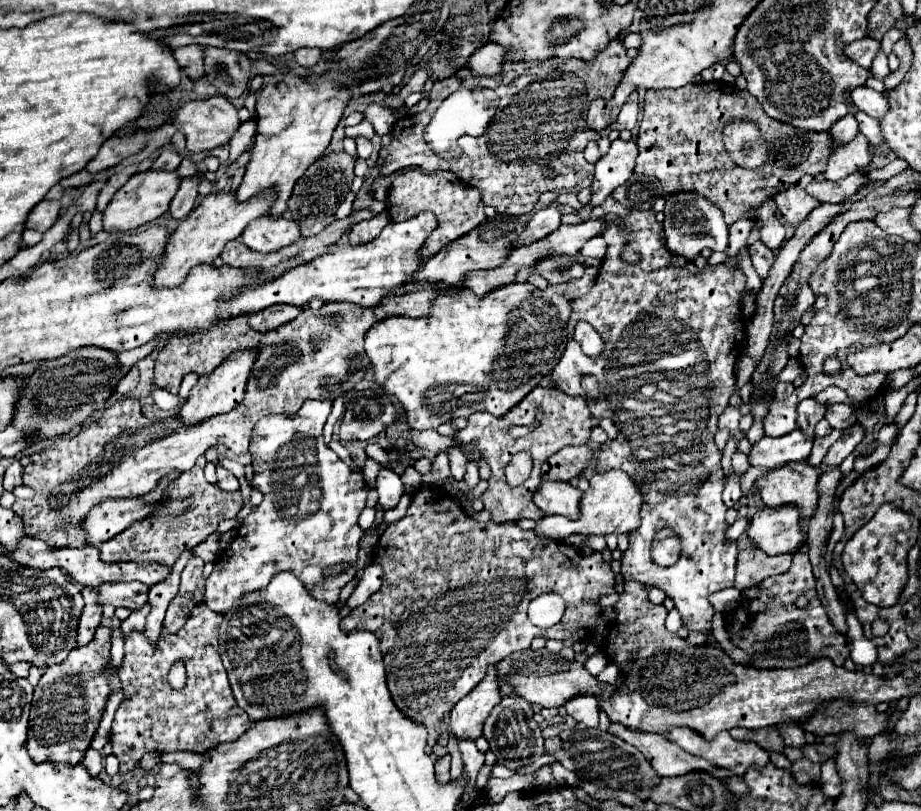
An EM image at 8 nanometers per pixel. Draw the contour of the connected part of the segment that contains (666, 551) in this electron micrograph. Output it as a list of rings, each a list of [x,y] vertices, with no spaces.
[[[670,526],[658,530],[652,543],[652,558],[660,566],[671,566],[678,560],[680,554],[680,540]]]

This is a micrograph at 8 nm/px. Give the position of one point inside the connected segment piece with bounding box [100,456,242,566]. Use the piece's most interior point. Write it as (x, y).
(162, 539)

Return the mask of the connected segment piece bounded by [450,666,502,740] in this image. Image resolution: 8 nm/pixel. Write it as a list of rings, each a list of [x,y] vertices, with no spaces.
[[[490,666],[486,676],[470,694],[466,694],[450,710],[450,732],[456,738],[476,740],[482,734],[482,724],[490,716],[490,710],[502,700],[496,666]]]

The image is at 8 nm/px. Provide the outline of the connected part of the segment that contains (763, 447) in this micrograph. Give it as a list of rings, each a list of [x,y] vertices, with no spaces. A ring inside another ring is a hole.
[[[794,430],[790,434],[784,434],[782,438],[764,436],[762,440],[754,442],[748,454],[748,462],[752,466],[776,468],[792,460],[808,458],[810,450],[812,450],[812,438],[806,438],[800,430]]]

